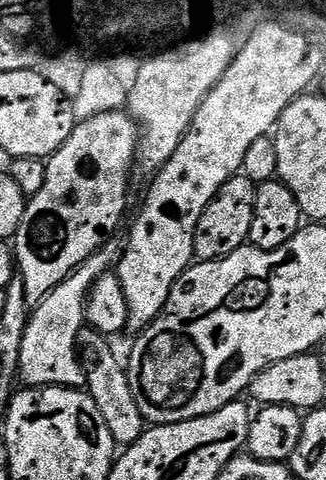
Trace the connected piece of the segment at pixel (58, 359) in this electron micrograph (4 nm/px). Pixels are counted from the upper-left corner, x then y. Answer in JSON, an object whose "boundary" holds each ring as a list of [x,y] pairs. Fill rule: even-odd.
{"boundary":[[[109,250],[97,251],[90,259],[80,263],[55,290],[47,293],[43,302],[32,308],[29,324],[23,333],[19,372],[20,382],[26,388],[76,387],[81,389],[86,386],[86,368],[84,366],[81,368],[81,363],[77,360],[77,338],[81,335],[81,327],[86,326],[85,303],[89,299],[90,289],[99,276],[106,274],[118,262],[118,252]]]}

